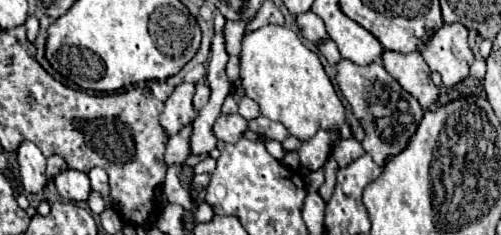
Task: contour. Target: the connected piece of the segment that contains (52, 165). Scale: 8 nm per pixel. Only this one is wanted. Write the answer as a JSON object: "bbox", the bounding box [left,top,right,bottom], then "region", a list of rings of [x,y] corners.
{"bbox":[47,156,67,178],"region":[[[61,156],[47,158],[47,176],[49,178],[55,178],[55,176],[59,176],[65,170],[67,170],[67,164],[65,164],[65,160]]]}

